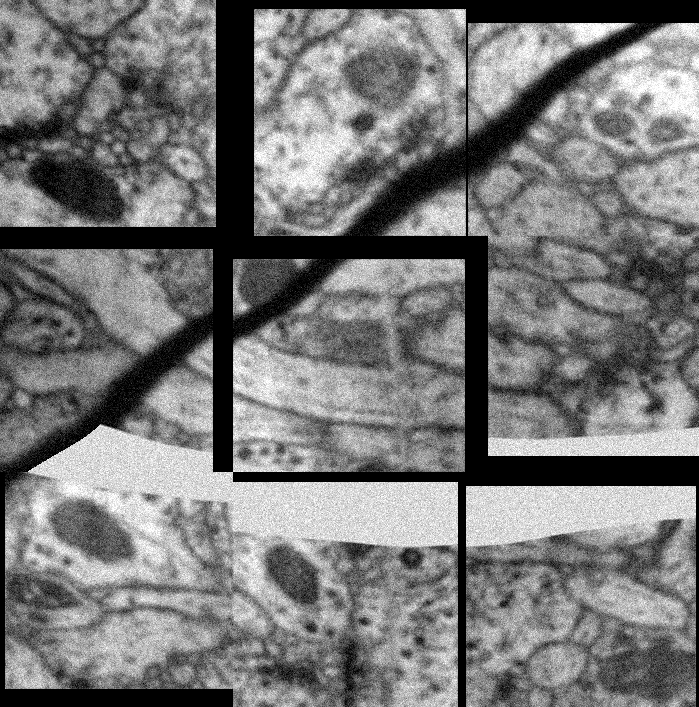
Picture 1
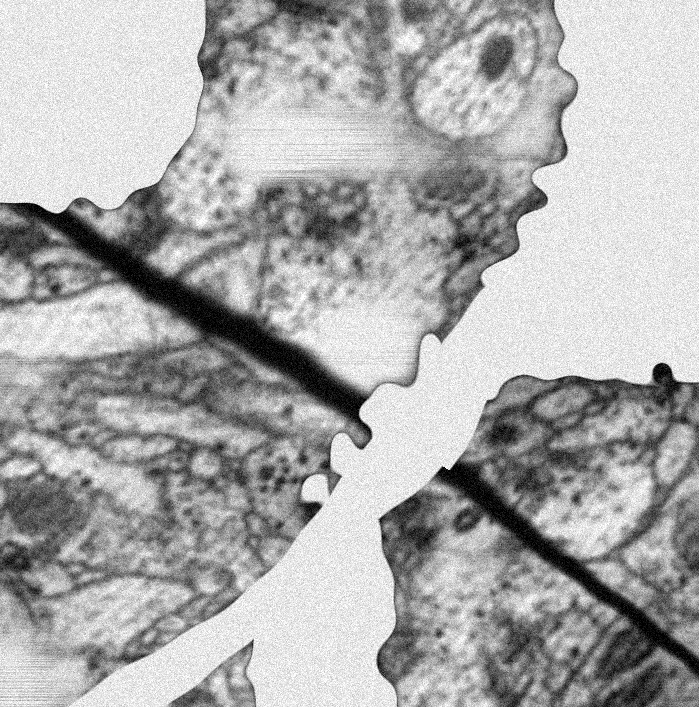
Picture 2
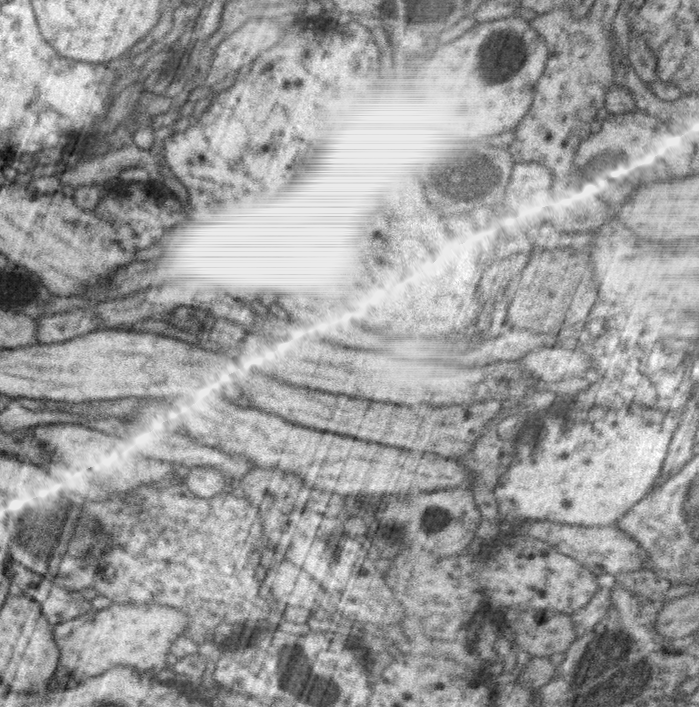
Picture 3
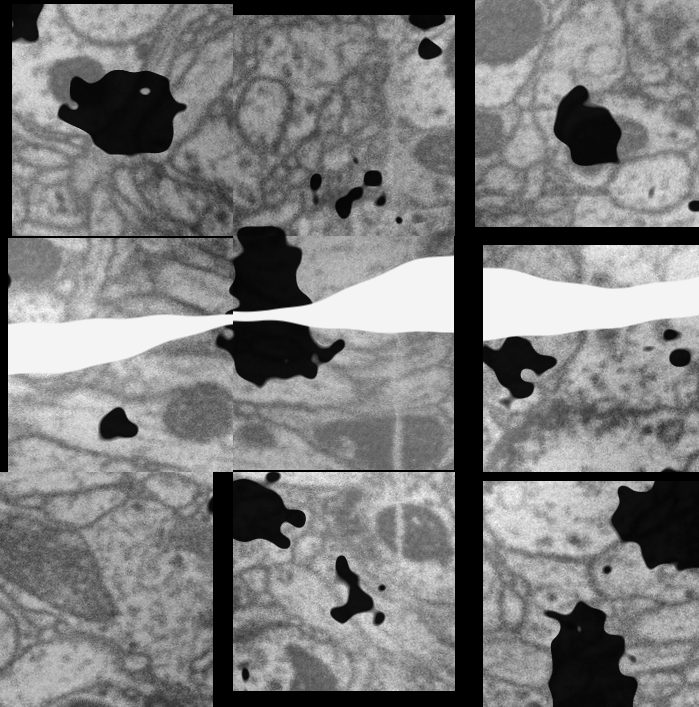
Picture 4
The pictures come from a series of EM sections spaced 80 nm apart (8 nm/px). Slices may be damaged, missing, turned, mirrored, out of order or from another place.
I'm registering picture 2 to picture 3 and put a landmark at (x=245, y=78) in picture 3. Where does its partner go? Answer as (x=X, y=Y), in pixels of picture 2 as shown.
(x=226, y=57)

